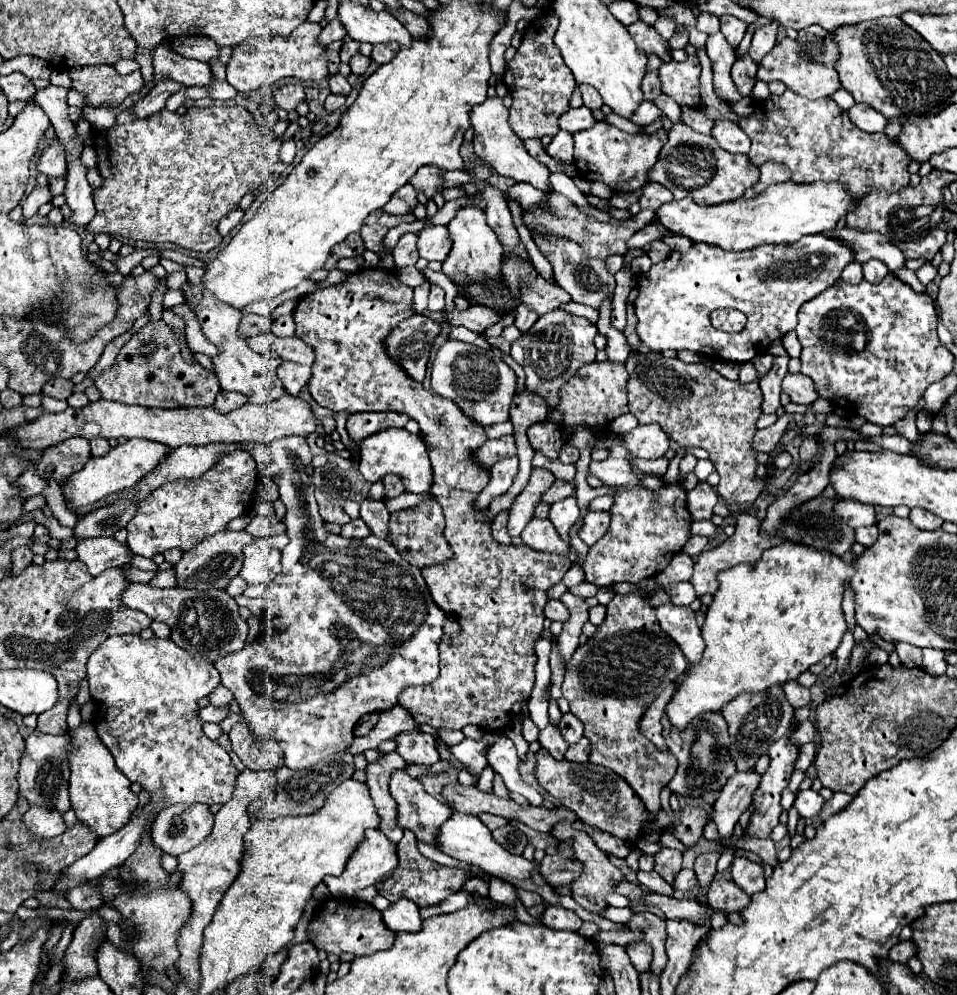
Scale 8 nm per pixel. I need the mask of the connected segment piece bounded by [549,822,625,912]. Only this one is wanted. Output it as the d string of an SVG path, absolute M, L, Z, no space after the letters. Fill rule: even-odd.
M557 822L549 834L551 834L557 842L571 842L571 848L573 848L575 858L583 864L581 876L571 882L571 896L573 896L579 904L583 904L587 910L591 910L591 912L601 912L603 908L607 908L605 896L607 896L607 894L613 894L617 882L625 878L625 876L621 874L621 870L615 868L615 866L607 860L605 852L601 852L601 850L595 846L595 842L593 842L585 832L573 830L573 824L571 824L571 822Z

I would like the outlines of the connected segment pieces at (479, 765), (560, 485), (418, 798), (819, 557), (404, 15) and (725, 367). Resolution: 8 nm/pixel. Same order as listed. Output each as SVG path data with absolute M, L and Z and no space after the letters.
M485 734L485 738L479 740L479 742L465 738L461 744L451 746L451 752L453 752L453 756L455 756L461 764L465 764L465 768L467 768L469 774L479 776L481 770L487 766L485 754L487 754L489 746L491 746L497 738L499 738L499 736L491 736L491 734Z
M555 480L555 484L543 494L543 502L553 504L559 500L565 500L569 496L575 494L575 482L563 482L563 480Z
M395 770L389 780L389 792L399 804L399 826L411 830L417 840L429 844L435 828L451 816L451 808L429 796L423 784L411 778L405 770Z
M791 542L765 550L749 568L747 564L737 564L719 572L719 590L715 592L713 602L705 612L705 624L701 626L701 636L705 640L703 658L699 664L689 664L685 680L665 706L669 722L675 728L685 730L693 718L705 712L721 712L723 706L741 692L765 692L771 686L797 680L799 674L833 654L847 632L841 600L845 592L843 582L851 578L853 572L851 562L845 558L831 556L829 552L815 552L813 548Z
M385 6L385 10L387 10L389 14L393 14L393 16L409 30L409 34L411 34L413 38L425 38L427 30L429 30L429 24L425 22L423 16L419 16L419 14L415 14L415 12L409 12L409 10L405 10L405 8L391 10L389 6Z
M717 360L713 364L713 368L723 377L735 381L738 380L740 372L740 364L734 362L725 362Z

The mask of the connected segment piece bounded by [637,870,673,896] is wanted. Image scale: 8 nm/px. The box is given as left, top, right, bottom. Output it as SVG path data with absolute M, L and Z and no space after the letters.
M655 870L653 872L637 872L637 880L639 880L641 886L645 886L651 892L665 894L665 896L671 896L673 894L673 888Z

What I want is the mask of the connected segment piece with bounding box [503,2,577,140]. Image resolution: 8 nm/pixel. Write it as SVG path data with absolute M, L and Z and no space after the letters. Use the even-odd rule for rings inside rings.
M549 2L545 8L539 10L539 16L527 24L521 46L517 48L513 60L507 62L503 82L513 98L513 104L509 108L509 126L523 140L555 136L555 132L559 132L557 120L563 112L569 110L569 100L577 86L571 70L563 64L563 58L559 56L559 48L555 48L553 44L557 24L559 20Z

